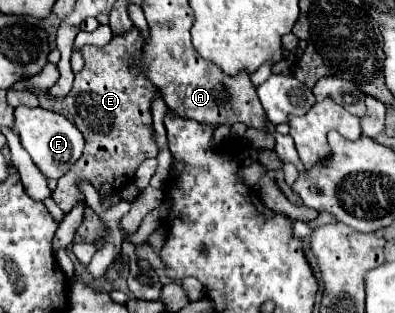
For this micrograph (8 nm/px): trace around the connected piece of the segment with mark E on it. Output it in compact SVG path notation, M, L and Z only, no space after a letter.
M137 29L113 37L105 47L85 45L81 49L85 67L75 75L73 89L67 93L67 97L45 101L45 91L33 89L41 101L41 107L65 115L85 137L85 151L81 159L59 179L59 185L53 191L53 199L63 213L69 213L73 205L83 199L83 193L77 189L79 179L91 181L101 195L109 195L133 179L141 161L157 157L159 153L151 125L151 97L155 93L155 85L141 73L131 73L131 65L135 65L141 57L141 49L143 39Z

